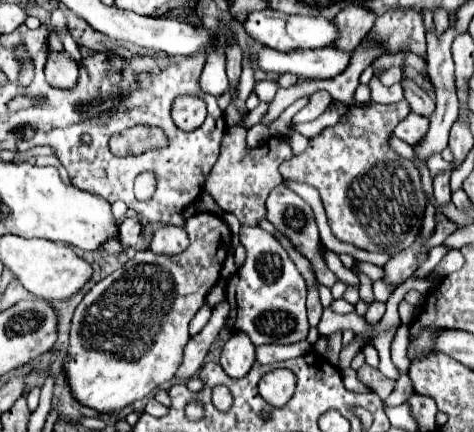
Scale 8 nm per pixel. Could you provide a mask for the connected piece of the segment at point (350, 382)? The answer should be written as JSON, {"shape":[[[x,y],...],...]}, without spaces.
{"shape":[[[349,367],[349,369],[343,369],[341,371],[341,375],[343,375],[343,381],[345,381],[345,387],[349,389],[349,391],[357,391],[357,393],[369,393],[369,389],[357,379],[357,373]]]}

